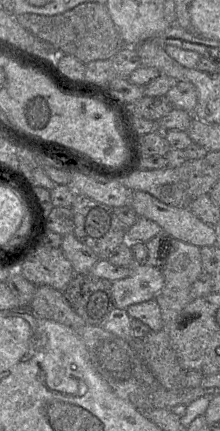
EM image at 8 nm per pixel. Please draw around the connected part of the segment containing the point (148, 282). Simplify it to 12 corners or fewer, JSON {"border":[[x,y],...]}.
{"border":[[130,266],[112,282],[117,309],[153,300],[165,280],[162,269]]}

